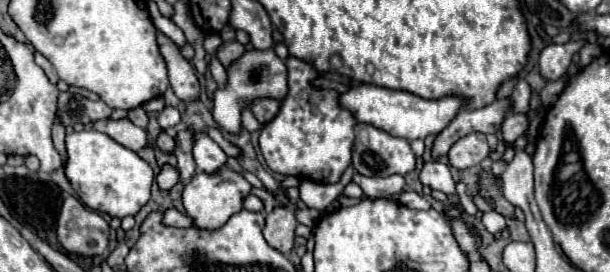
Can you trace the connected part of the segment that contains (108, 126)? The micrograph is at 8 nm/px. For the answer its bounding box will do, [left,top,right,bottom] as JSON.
[95,119,147,151]

